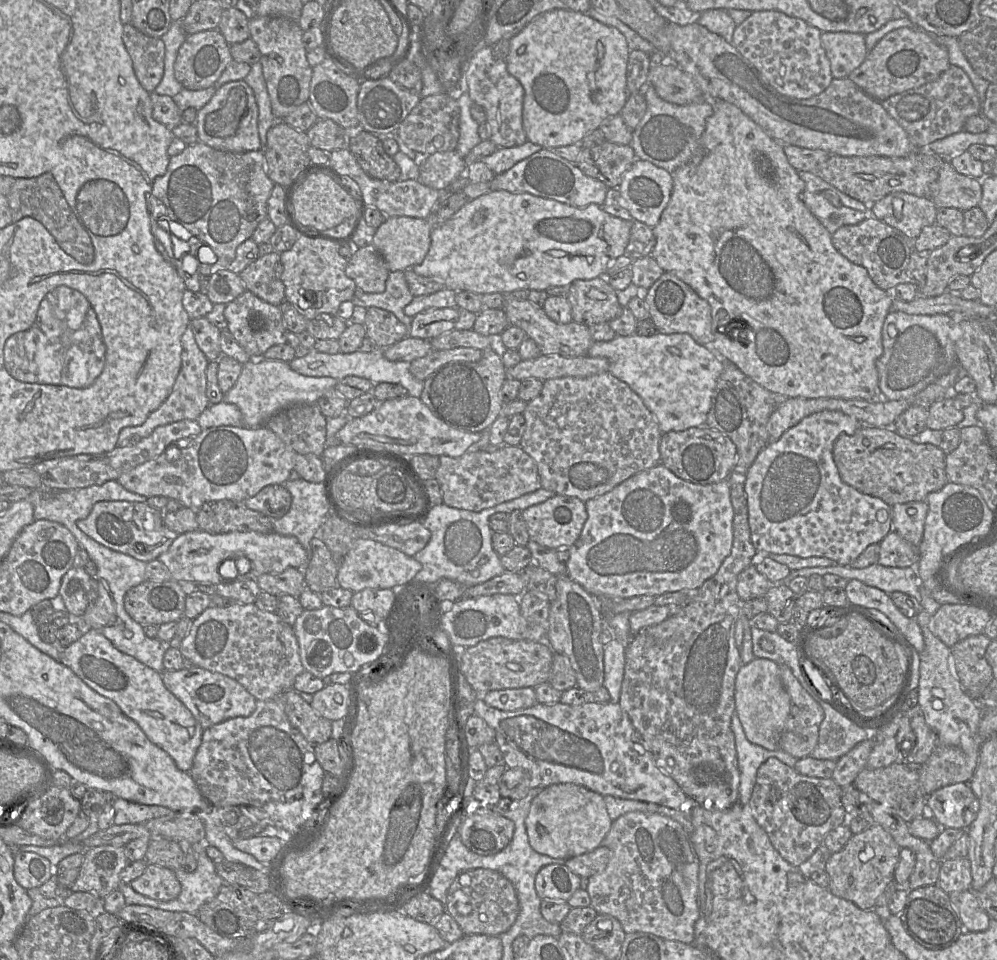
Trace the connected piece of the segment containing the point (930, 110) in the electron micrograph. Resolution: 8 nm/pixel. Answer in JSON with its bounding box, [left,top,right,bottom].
[880,65,981,147]

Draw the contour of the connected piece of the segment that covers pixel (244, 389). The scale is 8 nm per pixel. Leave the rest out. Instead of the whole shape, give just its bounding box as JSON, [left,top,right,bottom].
[224,358,338,428]

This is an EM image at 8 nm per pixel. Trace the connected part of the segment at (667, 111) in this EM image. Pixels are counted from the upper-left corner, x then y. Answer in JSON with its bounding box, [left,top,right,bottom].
[630,83,713,174]

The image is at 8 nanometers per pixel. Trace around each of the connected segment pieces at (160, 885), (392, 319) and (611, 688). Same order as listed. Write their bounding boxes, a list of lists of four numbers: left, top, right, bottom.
[[130,864,181,901],[366,307,408,348],[603,639,626,703]]

